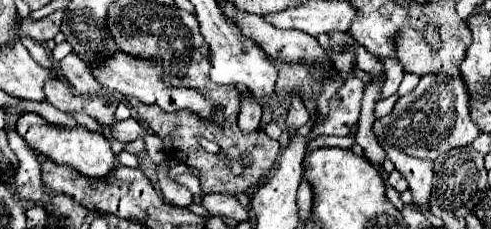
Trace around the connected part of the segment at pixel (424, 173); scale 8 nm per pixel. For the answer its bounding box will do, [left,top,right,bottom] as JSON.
[384,144,432,210]

